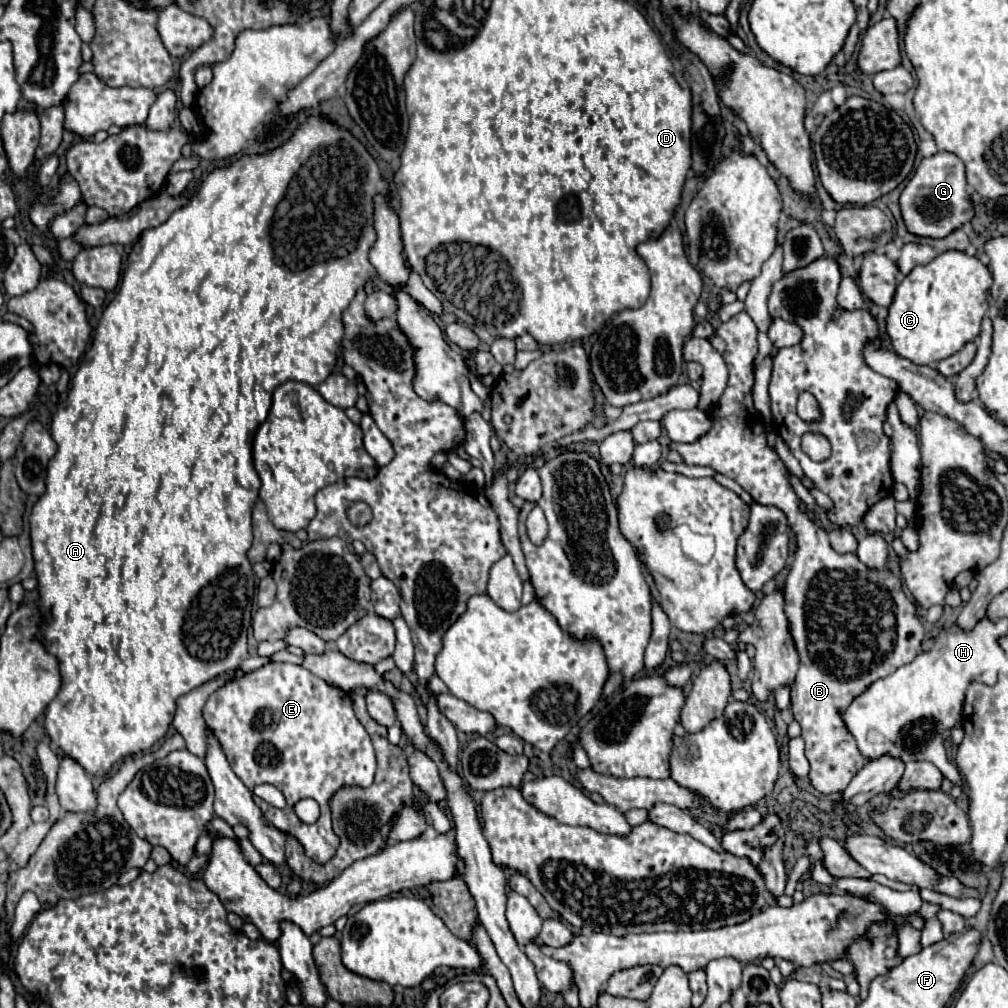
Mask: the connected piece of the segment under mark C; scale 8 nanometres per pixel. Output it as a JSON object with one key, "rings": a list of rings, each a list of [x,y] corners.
{"rings":[[[959,250],[943,252],[929,264],[915,266],[897,286],[889,306],[885,330],[891,348],[915,364],[933,364],[955,354],[979,334],[981,318],[989,308],[991,284],[987,266]]]}

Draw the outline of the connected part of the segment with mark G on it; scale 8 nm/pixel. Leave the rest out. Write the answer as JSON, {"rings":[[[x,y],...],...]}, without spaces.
{"rings":[[[937,152],[931,158],[923,158],[913,178],[901,192],[899,208],[907,230],[923,238],[945,238],[975,216],[971,196],[967,194],[965,166],[951,152]]]}

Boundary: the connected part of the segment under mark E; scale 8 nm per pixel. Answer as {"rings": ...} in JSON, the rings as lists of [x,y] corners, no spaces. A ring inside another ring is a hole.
{"rings":[[[269,662],[259,670],[253,670],[241,678],[233,678],[231,682],[215,690],[203,706],[203,718],[209,730],[219,740],[221,750],[225,758],[231,762],[233,772],[249,790],[253,790],[257,784],[273,784],[287,798],[287,808],[281,810],[267,804],[259,796],[253,796],[263,816],[277,830],[293,834],[303,844],[305,854],[311,860],[319,864],[331,860],[339,848],[339,836],[333,832],[331,824],[331,808],[329,808],[331,796],[343,786],[367,788],[373,784],[375,776],[375,752],[371,746],[371,738],[365,732],[363,724],[355,718],[351,696],[339,688],[327,686],[327,682],[323,682],[319,676],[313,676],[303,666]],[[301,798],[315,798],[321,806],[321,818],[311,826],[303,824],[293,812],[295,800]]]}

